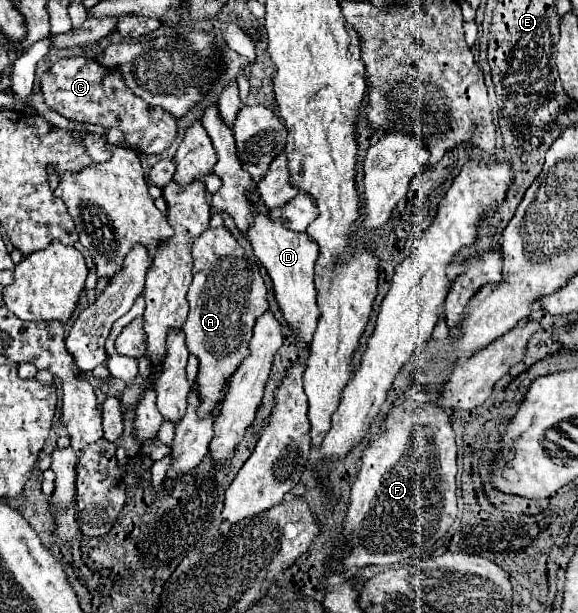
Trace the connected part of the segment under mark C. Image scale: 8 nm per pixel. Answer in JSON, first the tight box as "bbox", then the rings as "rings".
{"bbox":[41,58,177,154],"rings":[[[61,58],[41,78],[41,94],[45,104],[57,114],[89,124],[101,124],[105,128],[119,128],[125,134],[125,144],[141,154],[161,154],[167,150],[177,134],[175,118],[139,100],[121,80],[117,70],[103,68],[97,60],[89,58]]]}

